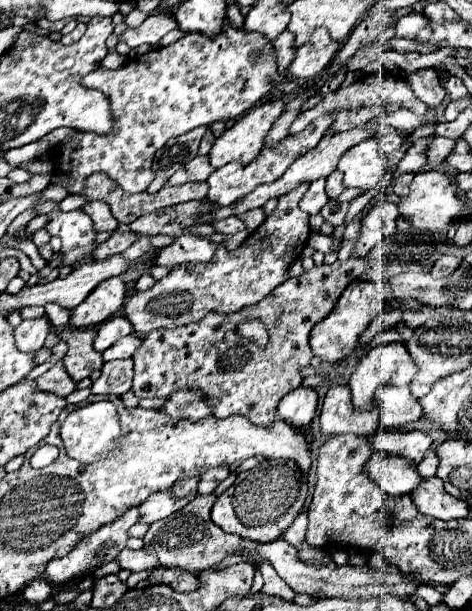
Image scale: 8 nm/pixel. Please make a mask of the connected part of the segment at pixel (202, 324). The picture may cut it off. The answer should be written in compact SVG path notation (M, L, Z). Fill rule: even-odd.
M348 257L346 261L334 261L332 265L316 265L310 271L304 271L300 277L288 279L280 283L270 295L266 295L260 303L252 307L244 307L234 313L206 313L196 323L182 325L178 329L156 329L154 333L146 335L140 349L134 353L134 383L132 391L138 397L168 397L176 389L202 389L212 405L214 417L230 417L230 415L244 415L254 425L272 425L276 421L276 405L278 401L288 395L290 391L298 389L302 383L302 369L310 365L312 351L308 345L308 335L314 323L326 319L332 313L338 297L342 291L356 281L362 273L366 273L374 261L370 257ZM246 319L262 319L270 331L270 341L266 347L256 347L250 341L236 339L234 341L234 325Z

